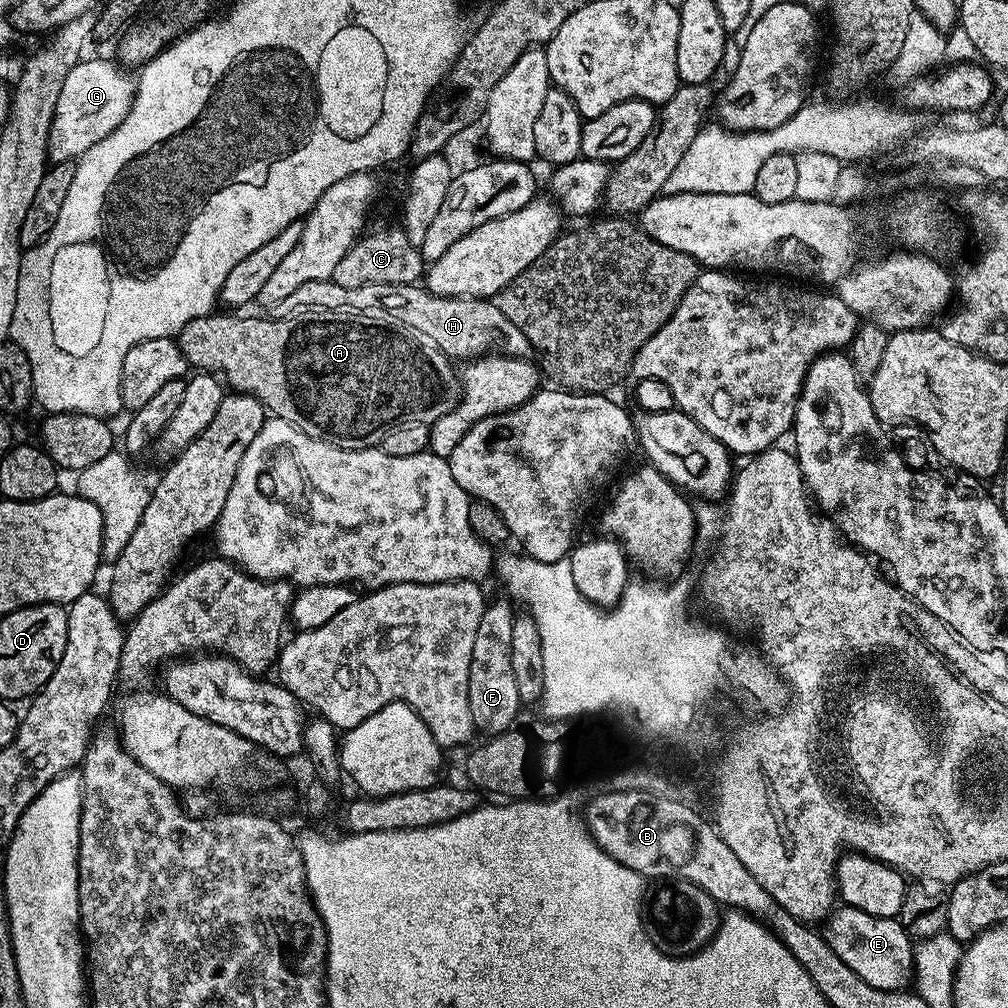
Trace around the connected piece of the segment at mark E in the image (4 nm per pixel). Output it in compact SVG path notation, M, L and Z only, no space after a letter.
M840 906L829 915L826 927L826 939L834 954L838 954L838 958L842 958L842 962L846 962L846 966L850 966L850 970L870 986L898 992L913 983L914 944L899 919L878 918L874 914L866 914L866 910Z

